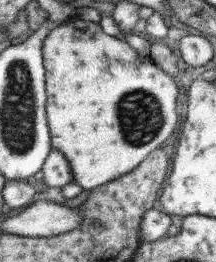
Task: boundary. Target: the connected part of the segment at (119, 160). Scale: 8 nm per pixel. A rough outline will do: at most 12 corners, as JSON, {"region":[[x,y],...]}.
{"region":[[100,22],[42,55],[52,146],[92,191],[178,128],[174,78]]}

